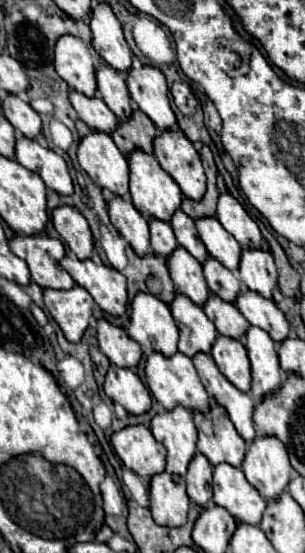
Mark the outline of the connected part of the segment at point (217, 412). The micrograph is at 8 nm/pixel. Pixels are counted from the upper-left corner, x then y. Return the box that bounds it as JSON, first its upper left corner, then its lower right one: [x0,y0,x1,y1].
[193,397,247,467]

